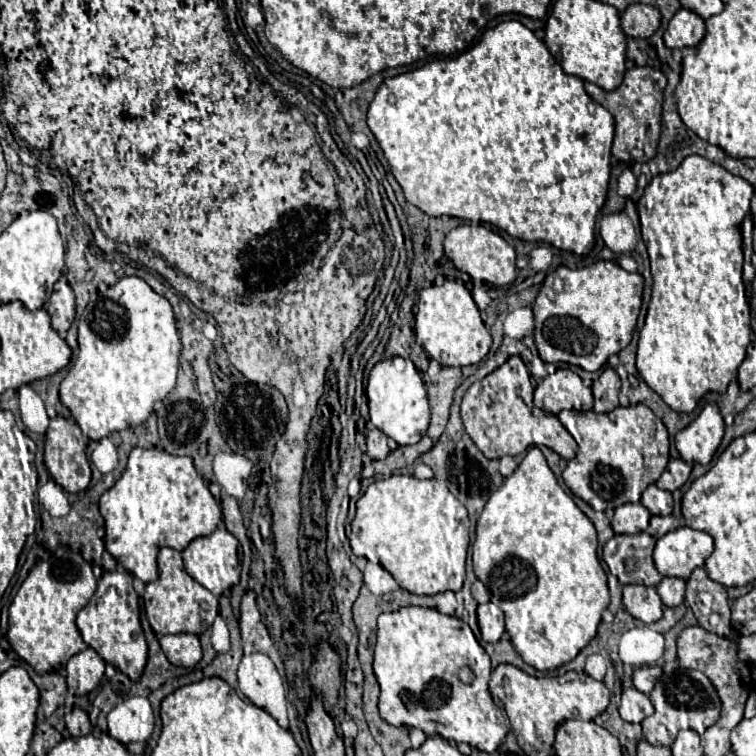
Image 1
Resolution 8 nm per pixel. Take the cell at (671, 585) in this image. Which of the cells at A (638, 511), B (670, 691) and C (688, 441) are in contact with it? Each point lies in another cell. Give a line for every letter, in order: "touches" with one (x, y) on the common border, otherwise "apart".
A: apart
B: apart
C: apart

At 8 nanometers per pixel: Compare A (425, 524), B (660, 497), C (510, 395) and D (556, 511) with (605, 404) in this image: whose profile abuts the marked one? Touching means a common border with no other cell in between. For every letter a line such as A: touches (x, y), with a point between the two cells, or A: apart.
A: apart
B: apart
C: apart
D: apart

